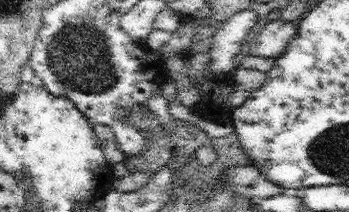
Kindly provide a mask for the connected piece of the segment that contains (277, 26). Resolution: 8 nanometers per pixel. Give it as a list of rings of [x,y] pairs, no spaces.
[[[270,21],[257,38],[246,43],[250,55],[276,58],[285,52],[291,39],[298,35],[297,25],[292,21]]]

